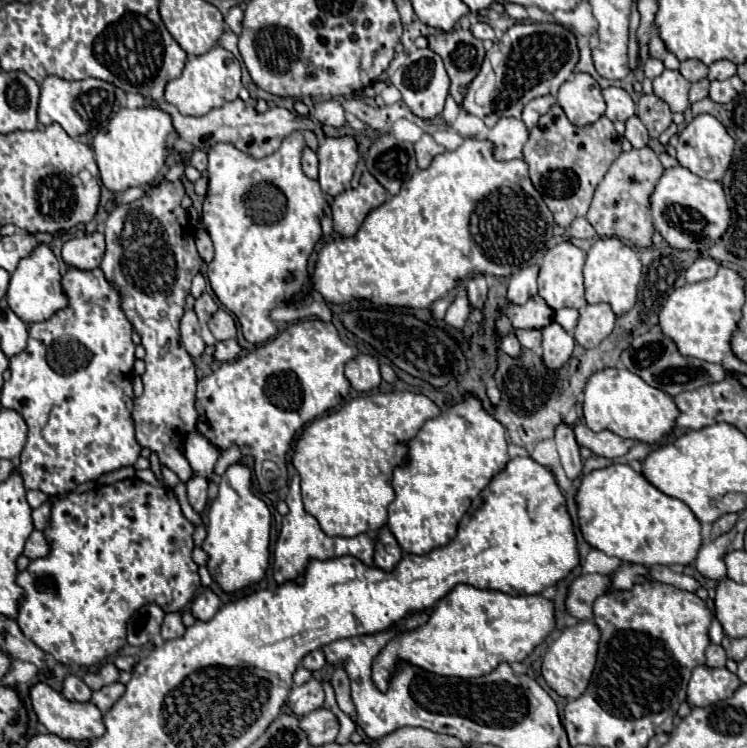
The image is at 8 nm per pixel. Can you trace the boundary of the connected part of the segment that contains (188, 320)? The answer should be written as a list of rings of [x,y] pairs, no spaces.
[[[186,309],[184,311],[184,317],[180,321],[180,339],[186,347],[186,351],[192,355],[192,357],[198,357],[204,353],[204,341],[200,337],[200,323],[198,323],[198,317],[194,315],[192,309]]]

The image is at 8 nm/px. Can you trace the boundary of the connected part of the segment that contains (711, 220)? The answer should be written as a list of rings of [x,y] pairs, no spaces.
[[[678,165],[664,169],[652,195],[652,221],[664,241],[676,249],[708,249],[718,237],[724,235],[730,223],[730,211],[726,205],[724,189],[718,181],[702,179],[690,169]]]

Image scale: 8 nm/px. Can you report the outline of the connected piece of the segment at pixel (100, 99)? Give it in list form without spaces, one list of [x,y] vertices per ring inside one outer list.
[[[48,75],[40,85],[40,105],[38,105],[38,121],[42,125],[60,123],[62,129],[70,135],[82,135],[92,127],[102,127],[108,123],[114,105],[114,85],[102,79],[82,79],[82,81],[66,81],[56,75]]]

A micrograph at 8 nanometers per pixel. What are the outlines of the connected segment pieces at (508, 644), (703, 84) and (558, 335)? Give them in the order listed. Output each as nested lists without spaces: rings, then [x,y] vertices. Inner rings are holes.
[[[456,585],[440,599],[426,625],[398,633],[372,663],[372,681],[386,693],[396,665],[412,663],[442,677],[482,677],[500,663],[524,661],[554,627],[554,605],[542,595],[506,595],[502,591]]]
[[[708,79],[696,81],[696,83],[690,87],[690,103],[696,103],[696,101],[708,97],[708,85],[710,85]]]
[[[554,321],[552,325],[542,329],[542,361],[546,363],[546,367],[550,369],[558,369],[564,367],[572,355],[574,349],[574,339]]]

